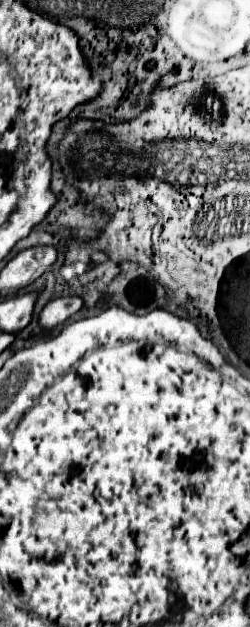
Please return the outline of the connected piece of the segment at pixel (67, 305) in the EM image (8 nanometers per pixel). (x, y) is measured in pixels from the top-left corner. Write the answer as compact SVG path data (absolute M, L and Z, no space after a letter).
M78 295L56 297L56 299L52 299L44 307L44 311L40 315L40 325L46 327L46 329L50 329L50 327L54 327L58 323L64 323L68 317L72 317L76 311L80 311L82 305L84 305L84 301Z

